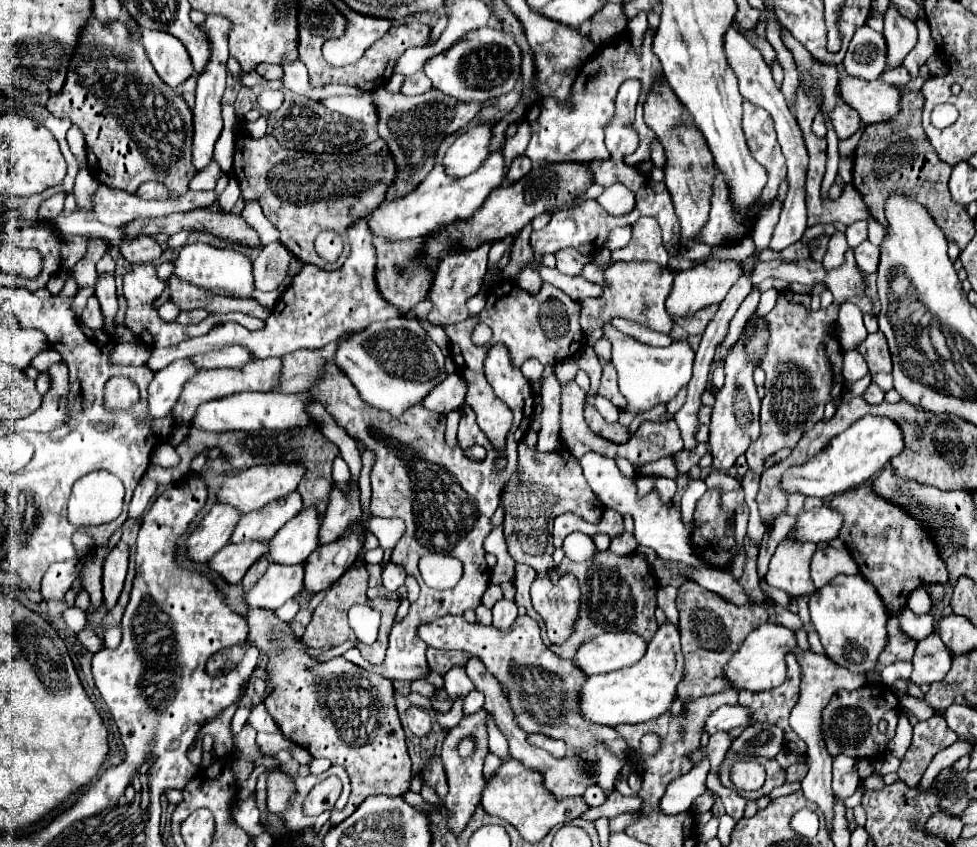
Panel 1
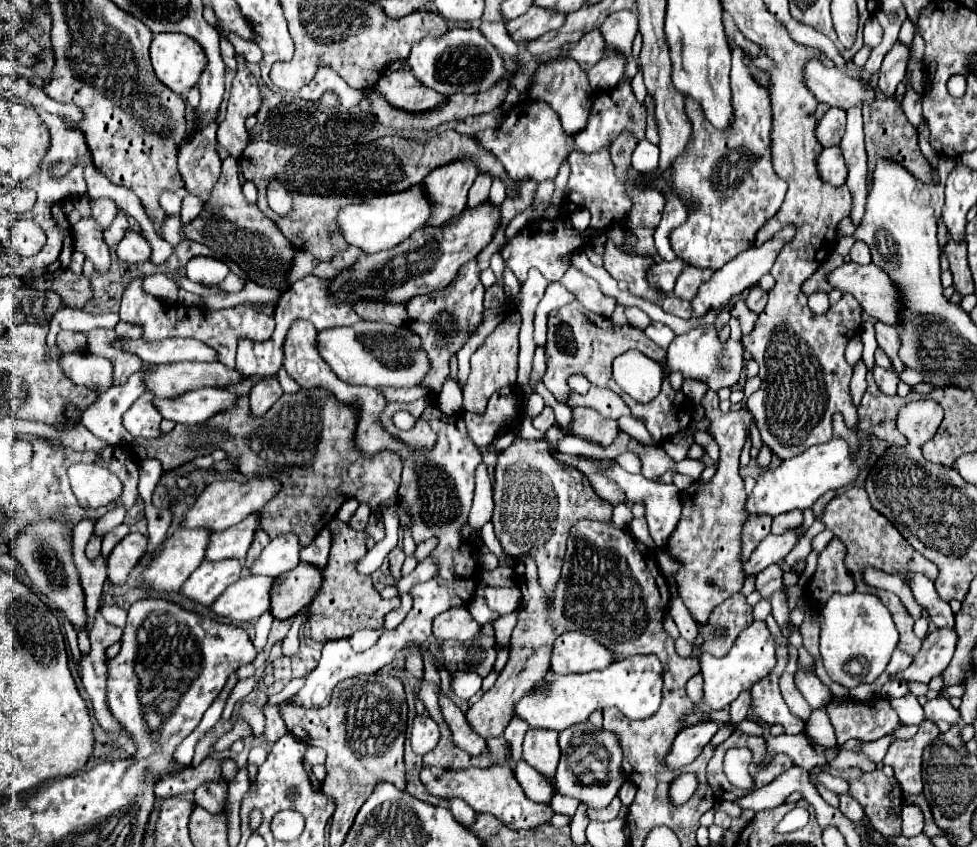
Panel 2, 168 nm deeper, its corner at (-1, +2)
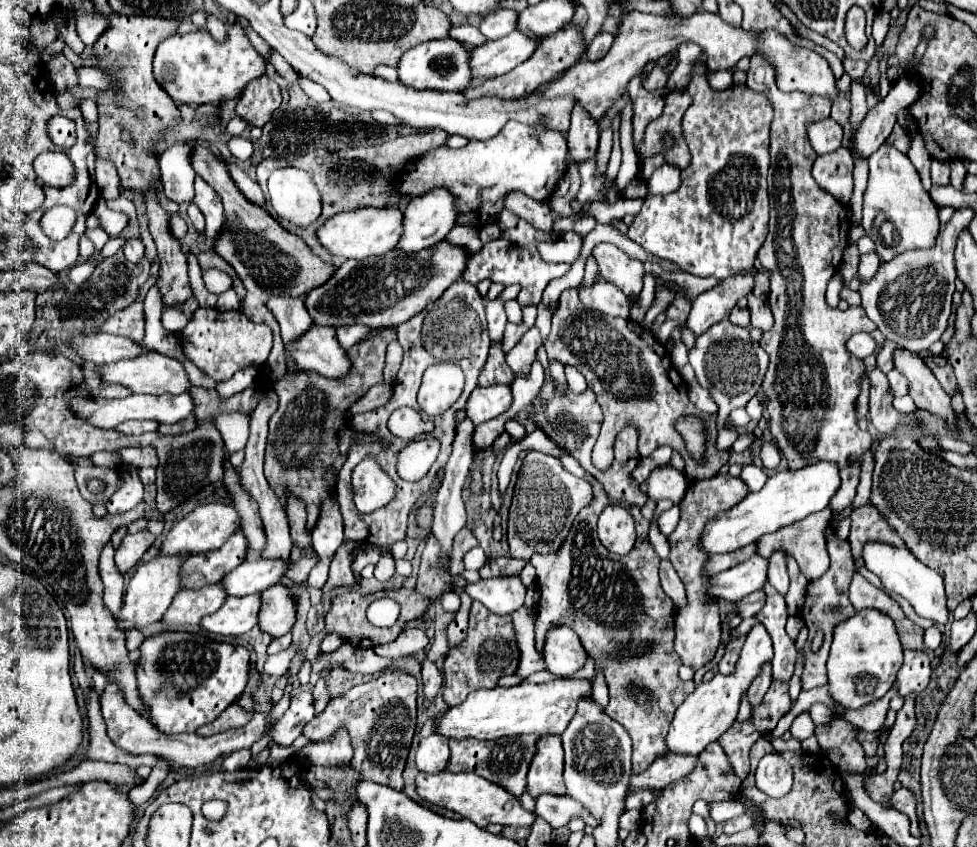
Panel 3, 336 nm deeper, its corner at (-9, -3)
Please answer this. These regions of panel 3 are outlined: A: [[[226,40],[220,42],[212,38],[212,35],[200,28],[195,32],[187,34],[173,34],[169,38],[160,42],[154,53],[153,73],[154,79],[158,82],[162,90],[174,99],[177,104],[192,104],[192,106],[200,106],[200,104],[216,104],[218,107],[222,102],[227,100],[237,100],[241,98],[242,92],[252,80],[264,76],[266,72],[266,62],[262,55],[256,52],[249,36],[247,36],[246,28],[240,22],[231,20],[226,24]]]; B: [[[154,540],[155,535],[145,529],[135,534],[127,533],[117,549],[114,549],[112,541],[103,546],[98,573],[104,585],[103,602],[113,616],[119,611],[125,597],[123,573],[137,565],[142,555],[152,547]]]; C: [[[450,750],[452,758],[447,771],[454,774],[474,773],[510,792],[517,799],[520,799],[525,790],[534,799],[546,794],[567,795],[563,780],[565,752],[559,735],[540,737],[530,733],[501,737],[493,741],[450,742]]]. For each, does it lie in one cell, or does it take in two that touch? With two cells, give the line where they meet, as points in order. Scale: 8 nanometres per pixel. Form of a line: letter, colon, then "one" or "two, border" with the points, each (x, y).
A: one
B: two, border (115, 549), (114, 562), (122, 573)
C: two, border (540, 737), (536, 743), (536, 752), (529, 764), (525, 789)

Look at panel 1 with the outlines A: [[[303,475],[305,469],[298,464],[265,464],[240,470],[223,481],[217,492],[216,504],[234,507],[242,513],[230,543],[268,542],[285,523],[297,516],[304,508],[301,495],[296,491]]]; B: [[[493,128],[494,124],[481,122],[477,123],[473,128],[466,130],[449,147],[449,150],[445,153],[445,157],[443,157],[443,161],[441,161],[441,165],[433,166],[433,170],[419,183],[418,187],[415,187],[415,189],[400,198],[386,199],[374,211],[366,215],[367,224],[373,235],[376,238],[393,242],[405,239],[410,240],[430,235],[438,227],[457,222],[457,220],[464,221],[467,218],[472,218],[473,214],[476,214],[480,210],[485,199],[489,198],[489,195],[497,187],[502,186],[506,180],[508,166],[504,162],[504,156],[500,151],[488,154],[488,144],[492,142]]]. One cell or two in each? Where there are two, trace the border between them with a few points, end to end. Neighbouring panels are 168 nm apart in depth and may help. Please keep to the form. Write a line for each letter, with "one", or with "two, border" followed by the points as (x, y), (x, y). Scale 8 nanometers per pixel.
A: two, border (295, 491), (292, 490), (254, 510), (242, 514)
B: two, border (488, 154), (475, 170), (462, 177), (455, 177), (446, 173), (442, 163)

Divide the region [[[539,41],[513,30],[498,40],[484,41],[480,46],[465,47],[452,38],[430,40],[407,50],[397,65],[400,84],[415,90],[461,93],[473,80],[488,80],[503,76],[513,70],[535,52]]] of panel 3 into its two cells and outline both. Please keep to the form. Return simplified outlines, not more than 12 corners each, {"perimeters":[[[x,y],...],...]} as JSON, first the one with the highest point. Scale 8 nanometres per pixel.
{"perimeters":[[[513,30],[468,48],[471,81],[503,76],[539,41]],[[448,37],[399,58],[398,81],[415,90],[461,93],[468,48]]]}

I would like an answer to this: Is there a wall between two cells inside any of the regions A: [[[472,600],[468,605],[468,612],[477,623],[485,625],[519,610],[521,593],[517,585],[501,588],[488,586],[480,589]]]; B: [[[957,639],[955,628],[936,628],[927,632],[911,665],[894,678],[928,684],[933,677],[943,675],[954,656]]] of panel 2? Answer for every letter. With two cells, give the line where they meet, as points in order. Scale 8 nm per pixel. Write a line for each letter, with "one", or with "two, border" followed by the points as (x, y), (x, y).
A: two, border (478, 594), (488, 606), (500, 616)
B: one

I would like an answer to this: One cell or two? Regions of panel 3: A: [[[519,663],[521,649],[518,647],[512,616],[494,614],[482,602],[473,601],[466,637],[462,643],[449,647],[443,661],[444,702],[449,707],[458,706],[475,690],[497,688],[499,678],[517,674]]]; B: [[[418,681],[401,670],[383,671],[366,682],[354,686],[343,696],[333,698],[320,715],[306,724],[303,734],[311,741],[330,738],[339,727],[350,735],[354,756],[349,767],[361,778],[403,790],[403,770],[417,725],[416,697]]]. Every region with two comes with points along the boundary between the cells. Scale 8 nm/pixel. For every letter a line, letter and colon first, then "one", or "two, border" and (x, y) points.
A: one
B: one

